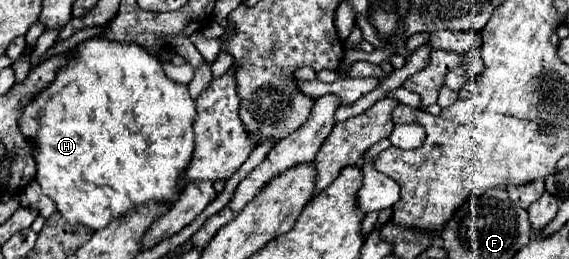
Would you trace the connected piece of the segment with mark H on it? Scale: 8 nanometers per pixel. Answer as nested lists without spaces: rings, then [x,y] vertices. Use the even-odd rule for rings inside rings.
[[[90,38],[82,44],[78,44],[74,58],[70,60],[68,68],[62,68],[56,74],[56,80],[44,88],[34,100],[32,104],[28,104],[28,108],[24,108],[22,112],[22,132],[24,136],[32,138],[38,144],[36,150],[36,180],[42,186],[42,192],[52,198],[58,206],[58,212],[70,222],[70,224],[82,224],[88,226],[92,230],[100,230],[106,224],[110,224],[114,218],[126,216],[128,212],[132,212],[138,206],[144,206],[148,202],[158,202],[158,204],[172,204],[178,200],[182,186],[186,184],[186,170],[188,164],[192,160],[192,150],[194,150],[194,134],[192,134],[192,124],[196,120],[196,104],[190,98],[186,86],[182,84],[174,84],[170,78],[166,78],[162,64],[156,56],[148,56],[148,52],[144,52],[144,48],[140,48],[138,44],[108,44],[106,40],[100,38]]]

